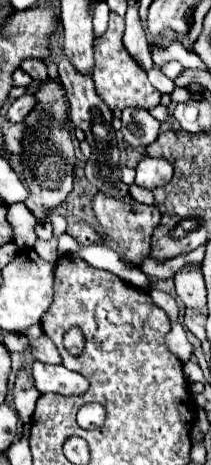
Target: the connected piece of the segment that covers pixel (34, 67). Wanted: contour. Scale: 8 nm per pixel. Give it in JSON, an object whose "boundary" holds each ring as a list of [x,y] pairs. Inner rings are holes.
{"boundary":[[[24,59],[20,65],[34,81],[46,81],[48,73],[46,73],[46,65],[40,59]]]}

